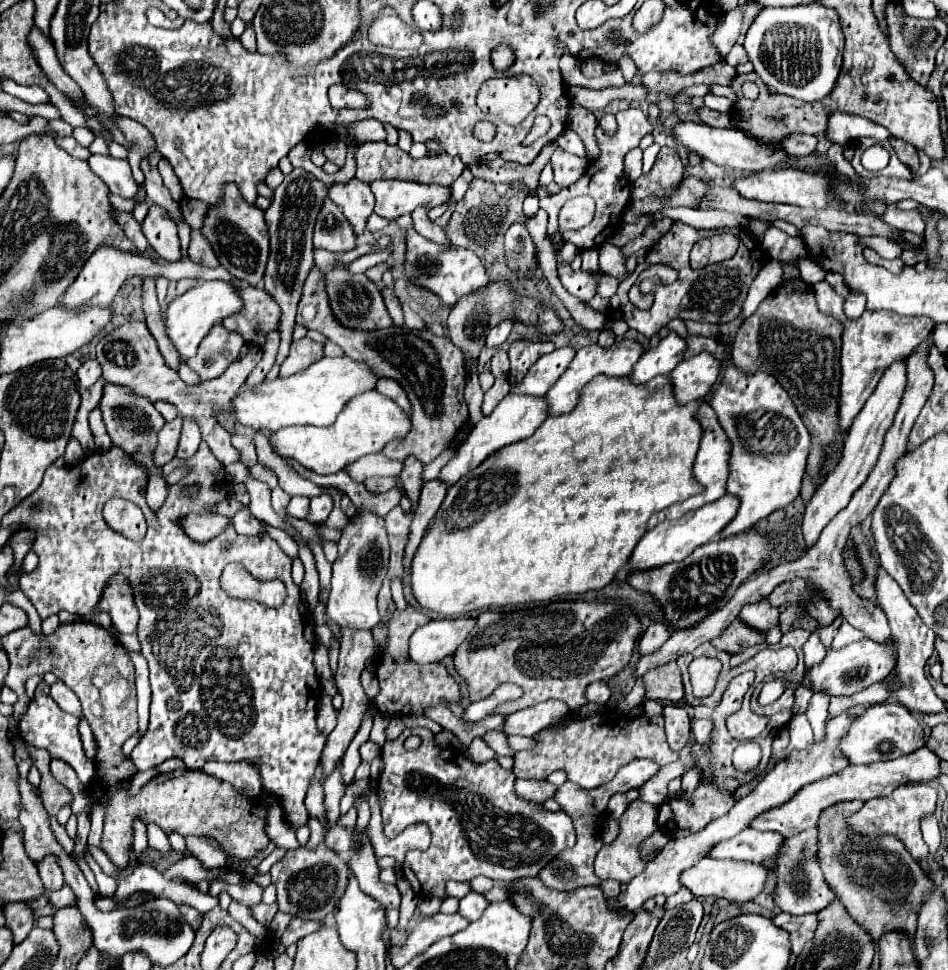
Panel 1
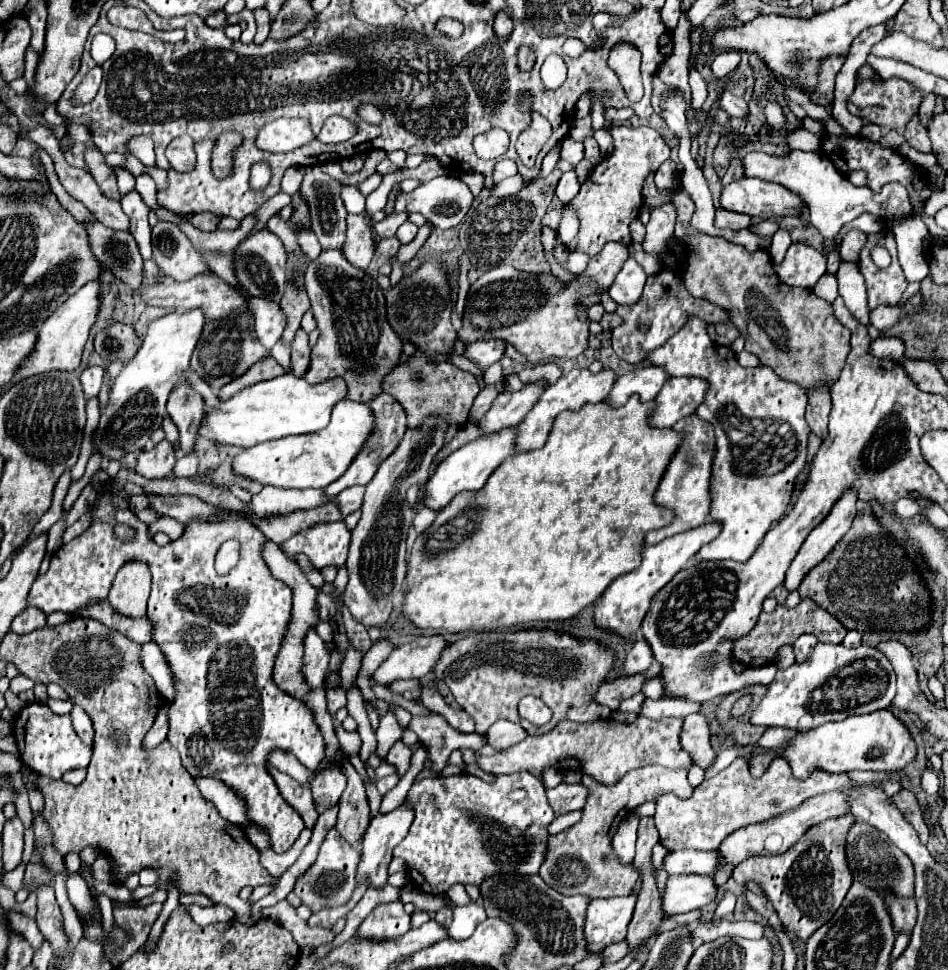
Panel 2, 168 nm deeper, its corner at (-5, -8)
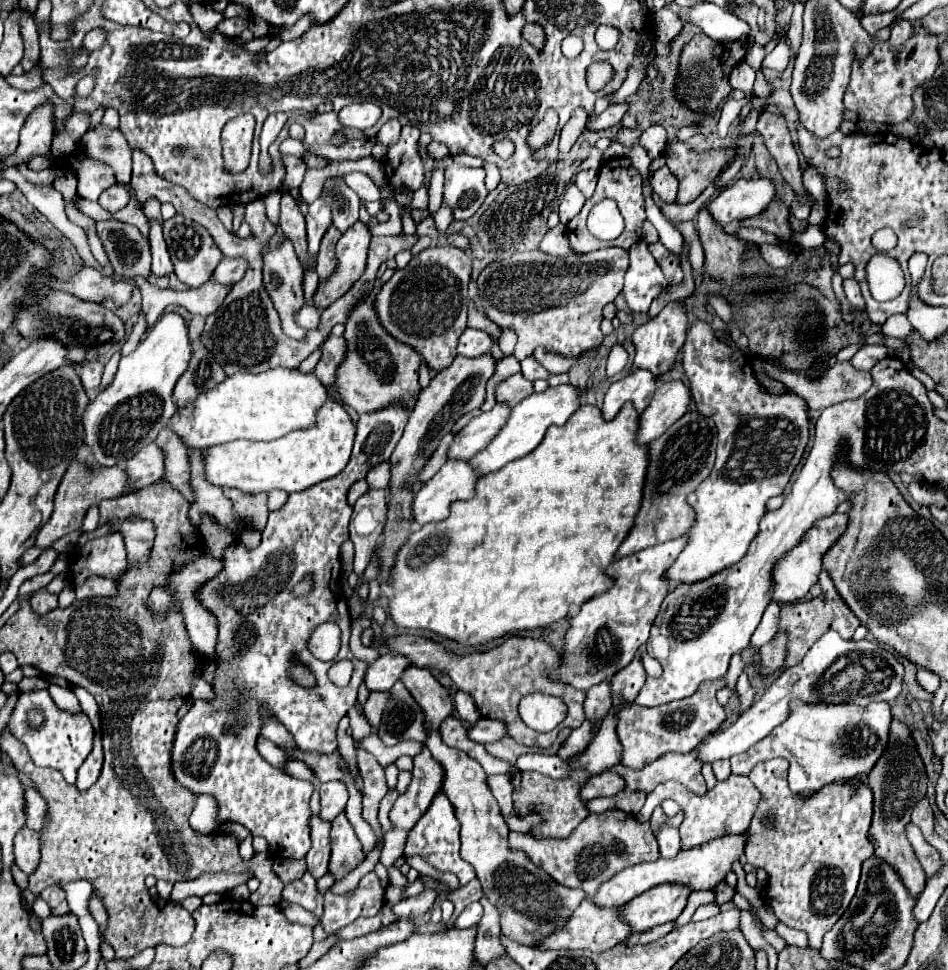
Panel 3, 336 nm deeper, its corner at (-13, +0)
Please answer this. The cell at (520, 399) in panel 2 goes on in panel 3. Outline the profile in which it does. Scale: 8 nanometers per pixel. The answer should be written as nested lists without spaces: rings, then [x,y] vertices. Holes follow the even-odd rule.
[[[496,404],[490,412],[484,412],[476,418],[472,418],[452,440],[448,448],[448,460],[468,460],[472,454],[480,452],[482,446],[488,446],[488,442],[498,434],[500,426],[504,426],[504,418],[508,418],[508,406]]]

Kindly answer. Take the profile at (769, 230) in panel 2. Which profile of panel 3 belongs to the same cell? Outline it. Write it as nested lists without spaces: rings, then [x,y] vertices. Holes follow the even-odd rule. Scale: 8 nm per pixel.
[[[764,110],[758,122],[758,132],[762,134],[762,140],[768,152],[776,158],[784,180],[794,188],[798,198],[804,200],[804,186],[802,186],[802,172],[798,166],[798,154],[792,146],[790,130],[786,126],[784,116],[770,114],[768,110]]]

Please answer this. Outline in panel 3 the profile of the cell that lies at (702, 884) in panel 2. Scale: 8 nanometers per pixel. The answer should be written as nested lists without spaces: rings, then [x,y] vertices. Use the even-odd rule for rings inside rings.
[[[656,886],[620,908],[620,920],[630,926],[630,934],[646,932],[658,924],[672,922],[688,902],[690,890],[682,886]]]

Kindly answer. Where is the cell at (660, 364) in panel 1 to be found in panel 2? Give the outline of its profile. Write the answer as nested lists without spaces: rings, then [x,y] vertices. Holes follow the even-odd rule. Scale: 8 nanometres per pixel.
[[[644,364],[616,380],[616,386],[612,388],[612,394],[608,396],[608,404],[622,406],[628,402],[632,394],[638,394],[642,402],[654,400],[656,394],[662,390],[662,386],[668,380],[668,372],[664,366]]]

